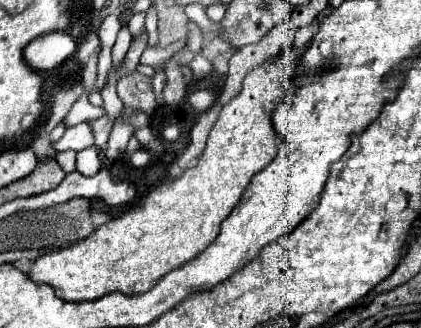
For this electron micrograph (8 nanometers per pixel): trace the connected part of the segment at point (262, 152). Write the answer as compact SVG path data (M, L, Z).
M284 51L278 57L266 61L262 69L258 67L250 71L250 75L246 75L240 95L236 95L230 103L222 107L218 123L214 125L214 131L208 137L206 151L200 155L194 167L186 169L182 177L158 185L154 191L150 191L140 203L130 207L126 213L98 227L98 231L94 231L94 235L90 235L88 239L68 249L60 249L60 251L38 257L28 273L30 279L52 285L56 295L64 301L94 301L112 291L122 291L126 295L148 291L148 287L152 287L156 279L184 265L186 261L194 259L208 243L212 243L212 239L216 239L220 231L220 223L236 207L250 179L274 159L276 135L270 123L270 109L276 99L282 99L294 93L296 85L290 81L290 77L296 73L298 55L300 51Z

